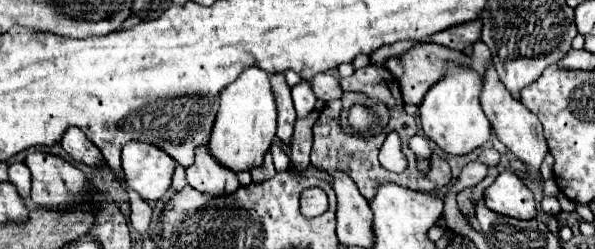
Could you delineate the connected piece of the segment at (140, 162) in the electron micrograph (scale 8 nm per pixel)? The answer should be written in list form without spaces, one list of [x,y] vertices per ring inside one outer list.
[[[129,142],[123,148],[123,170],[127,184],[143,198],[157,202],[171,186],[177,162],[155,146]]]

